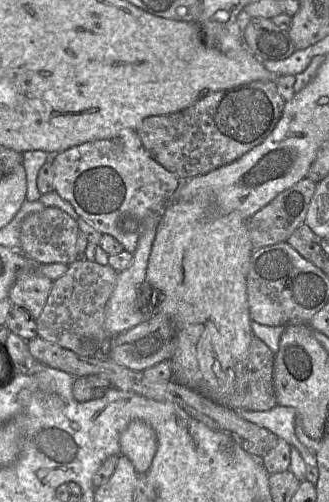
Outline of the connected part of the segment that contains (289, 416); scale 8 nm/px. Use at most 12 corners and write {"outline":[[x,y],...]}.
{"outline":[[277,404],[267,411],[239,411],[245,420],[268,429],[290,446],[295,408]]}

